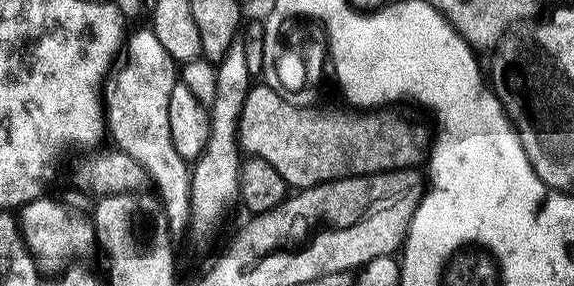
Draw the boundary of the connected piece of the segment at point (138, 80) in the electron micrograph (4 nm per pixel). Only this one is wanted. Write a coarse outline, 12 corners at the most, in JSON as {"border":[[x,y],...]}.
{"border":[[153,28],[124,45],[108,129],[190,222],[191,166],[172,147],[174,58]]}

